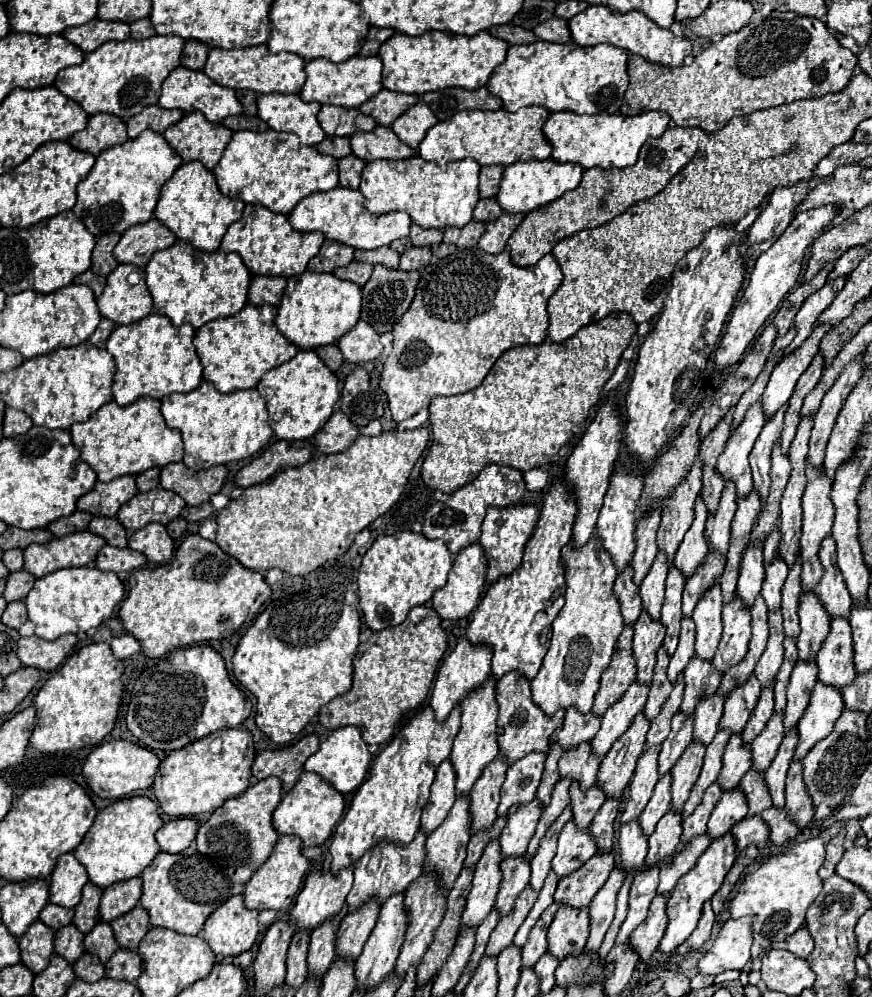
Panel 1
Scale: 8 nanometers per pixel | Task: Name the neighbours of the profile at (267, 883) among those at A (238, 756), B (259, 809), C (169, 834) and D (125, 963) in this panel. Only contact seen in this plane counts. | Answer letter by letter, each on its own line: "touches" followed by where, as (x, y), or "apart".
A: apart
B: touches (263, 862)
C: apart
D: apart

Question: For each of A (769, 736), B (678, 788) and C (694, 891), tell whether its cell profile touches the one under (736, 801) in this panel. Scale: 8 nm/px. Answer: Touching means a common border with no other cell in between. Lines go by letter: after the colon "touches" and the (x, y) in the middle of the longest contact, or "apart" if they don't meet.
A: apart
B: apart
C: touches (720, 835)

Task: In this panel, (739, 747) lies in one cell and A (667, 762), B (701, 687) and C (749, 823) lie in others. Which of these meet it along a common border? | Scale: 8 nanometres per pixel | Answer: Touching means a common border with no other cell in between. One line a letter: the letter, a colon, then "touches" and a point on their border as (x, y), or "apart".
A: apart
B: apart
C: apart

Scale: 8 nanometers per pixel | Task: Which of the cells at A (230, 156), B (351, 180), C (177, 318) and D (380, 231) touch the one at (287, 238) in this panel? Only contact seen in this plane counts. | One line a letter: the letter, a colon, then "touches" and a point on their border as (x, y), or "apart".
A: touches (267, 208)
B: apart
C: touches (239, 257)
D: touches (304, 231)

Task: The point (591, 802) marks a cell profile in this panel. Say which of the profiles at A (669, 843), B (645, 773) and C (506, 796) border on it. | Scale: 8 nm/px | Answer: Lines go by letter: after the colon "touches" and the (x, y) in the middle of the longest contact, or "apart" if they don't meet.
A: apart
B: apart
C: apart

